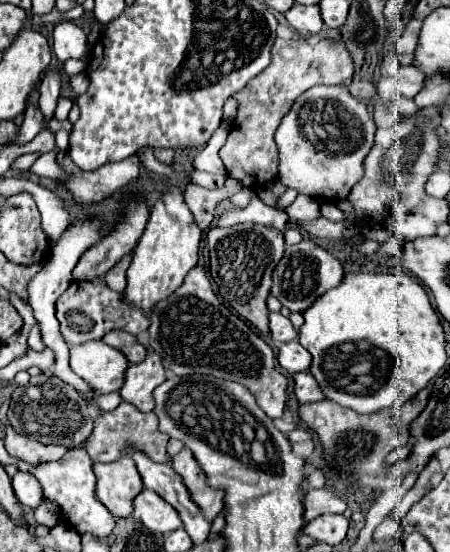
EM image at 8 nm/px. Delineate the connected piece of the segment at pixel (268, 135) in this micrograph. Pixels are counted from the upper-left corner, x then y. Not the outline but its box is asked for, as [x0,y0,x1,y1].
[220,38,354,188]

